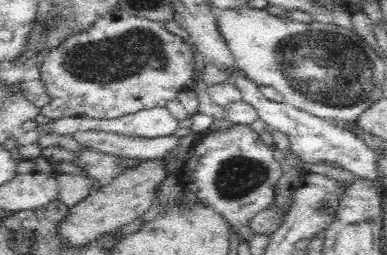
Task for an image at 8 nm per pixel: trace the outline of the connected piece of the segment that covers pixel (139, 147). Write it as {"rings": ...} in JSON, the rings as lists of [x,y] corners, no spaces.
{"rings":[[[86,130],[76,132],[72,136],[78,144],[88,145],[97,151],[128,158],[143,160],[164,159],[167,154],[174,152],[181,138],[176,135],[148,138],[143,136],[128,136],[102,130]]]}

